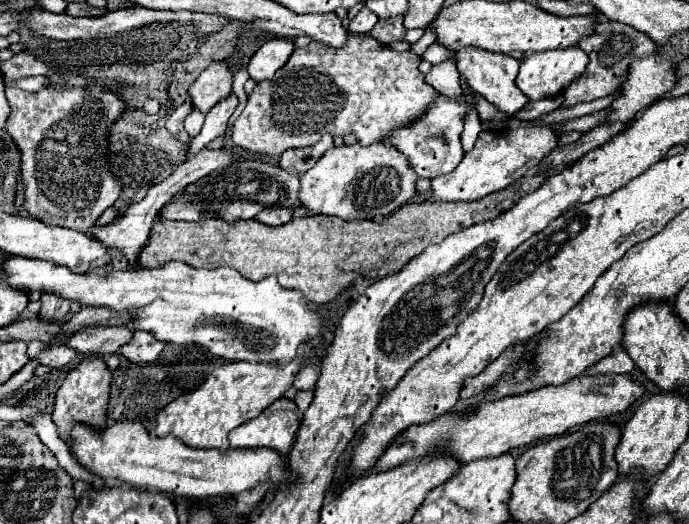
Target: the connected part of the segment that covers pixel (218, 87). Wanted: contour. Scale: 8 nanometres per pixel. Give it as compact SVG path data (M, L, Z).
M224 60L212 62L188 90L194 108L206 114L218 100L232 92L232 82L234 76L230 72L230 64Z

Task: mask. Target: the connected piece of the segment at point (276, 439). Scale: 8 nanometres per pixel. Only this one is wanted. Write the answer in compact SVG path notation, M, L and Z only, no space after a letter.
M278 398L258 418L232 430L230 448L272 448L288 456L300 422L294 400Z

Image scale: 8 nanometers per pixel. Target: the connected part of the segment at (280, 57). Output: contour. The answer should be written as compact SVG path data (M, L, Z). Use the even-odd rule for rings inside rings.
M274 38L270 42L266 42L252 58L248 64L248 72L250 78L256 82L262 80L272 80L276 70L280 70L290 54L294 52L294 42L292 40L284 40L284 38Z

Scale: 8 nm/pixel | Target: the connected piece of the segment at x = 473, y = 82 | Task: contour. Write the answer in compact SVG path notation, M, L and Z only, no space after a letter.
M460 50L458 52L458 72L462 76L466 76L468 86L472 90L476 90L478 94L482 94L492 106L496 106L500 112L514 116L516 112L520 112L524 108L524 104L528 102L528 98L518 90L518 86L514 84L516 76L518 76L518 60L512 60L508 54L496 54L496 52L482 52L482 50Z

